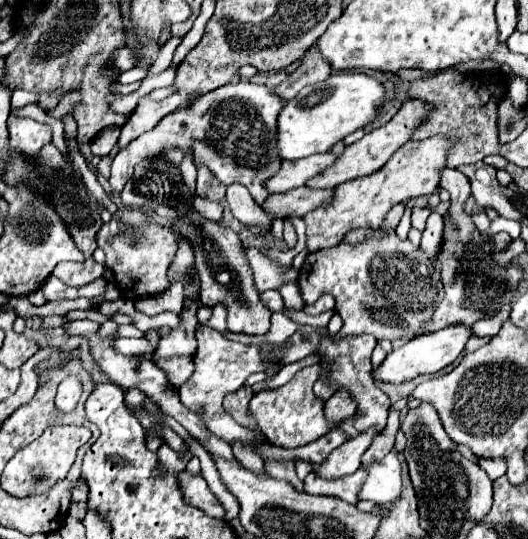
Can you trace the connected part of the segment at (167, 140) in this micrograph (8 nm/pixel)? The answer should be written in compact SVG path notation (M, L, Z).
M233 81L197 97L185 109L165 115L151 131L139 135L115 155L109 177L113 193L123 189L123 185L133 177L135 167L143 161L163 155L167 163L179 167L187 153L191 153L193 163L197 167L205 165L223 185L245 185L261 207L269 197L265 181L281 167L277 151L277 117L285 103L287 99L281 99L269 87L249 81Z

